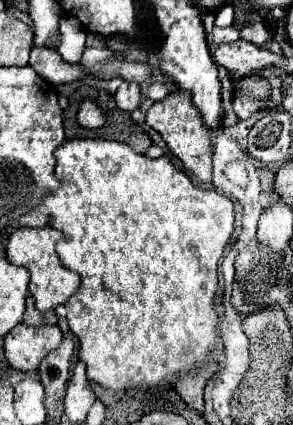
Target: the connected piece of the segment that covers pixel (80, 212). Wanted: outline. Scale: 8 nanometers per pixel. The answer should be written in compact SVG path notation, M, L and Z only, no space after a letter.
M66 139L56 149L56 177L60 181L58 189L42 199L38 211L30 215L30 219L24 219L24 227L42 227L42 223L48 223L50 227L64 233L64 237L56 245L60 261L64 263L64 267L68 267L70 271L82 277L78 291L66 301L68 325L70 325L70 331L80 341L78 357L86 363L88 379L102 385L104 389L120 391L126 387L154 387L160 383L170 383L178 375L192 371L194 367L200 367L202 361L206 359L208 345L214 345L216 341L214 295L216 295L216 285L218 285L218 261L224 255L224 247L228 245L232 229L234 229L232 201L226 195L216 193L214 189L202 189L194 185L186 173L178 171L170 163L168 157L148 159L136 153L126 143L104 141L104 139Z

